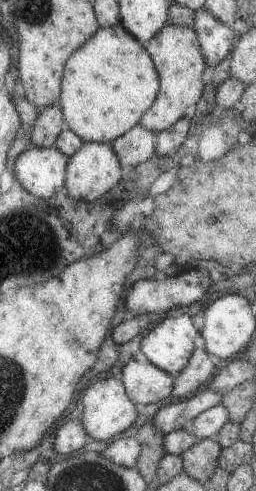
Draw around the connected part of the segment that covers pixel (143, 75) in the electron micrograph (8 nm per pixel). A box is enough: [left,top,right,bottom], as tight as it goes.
[57,25,158,144]

